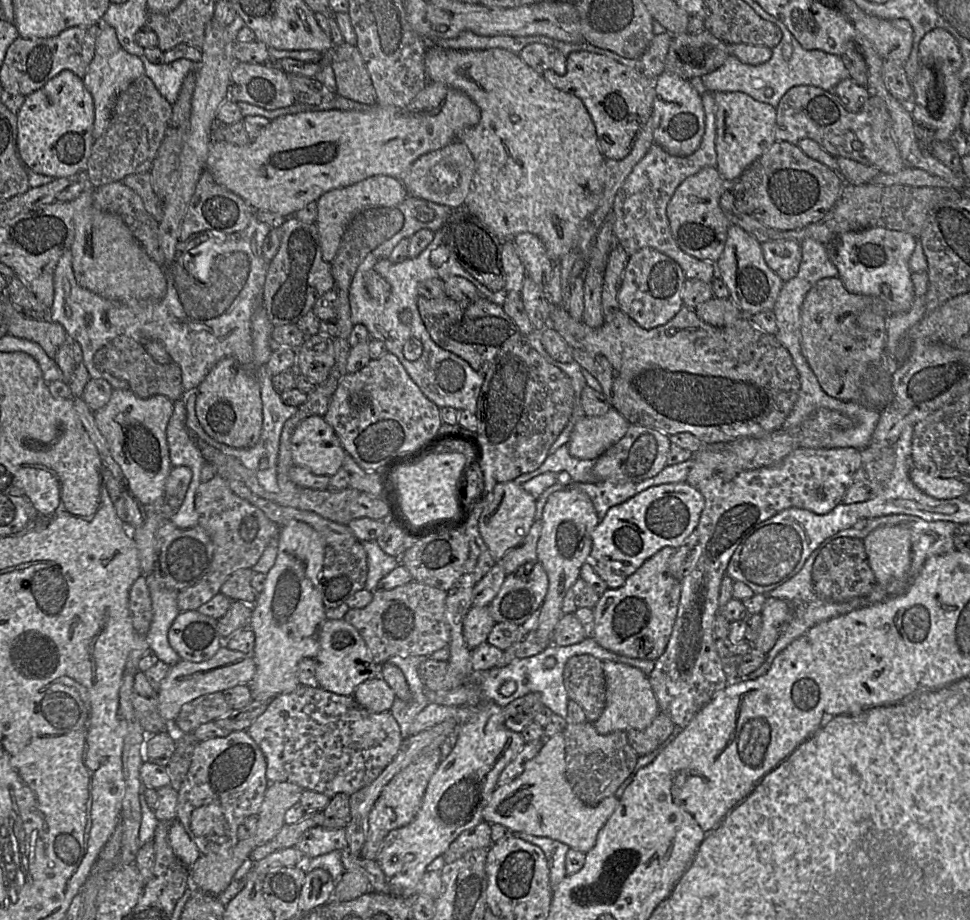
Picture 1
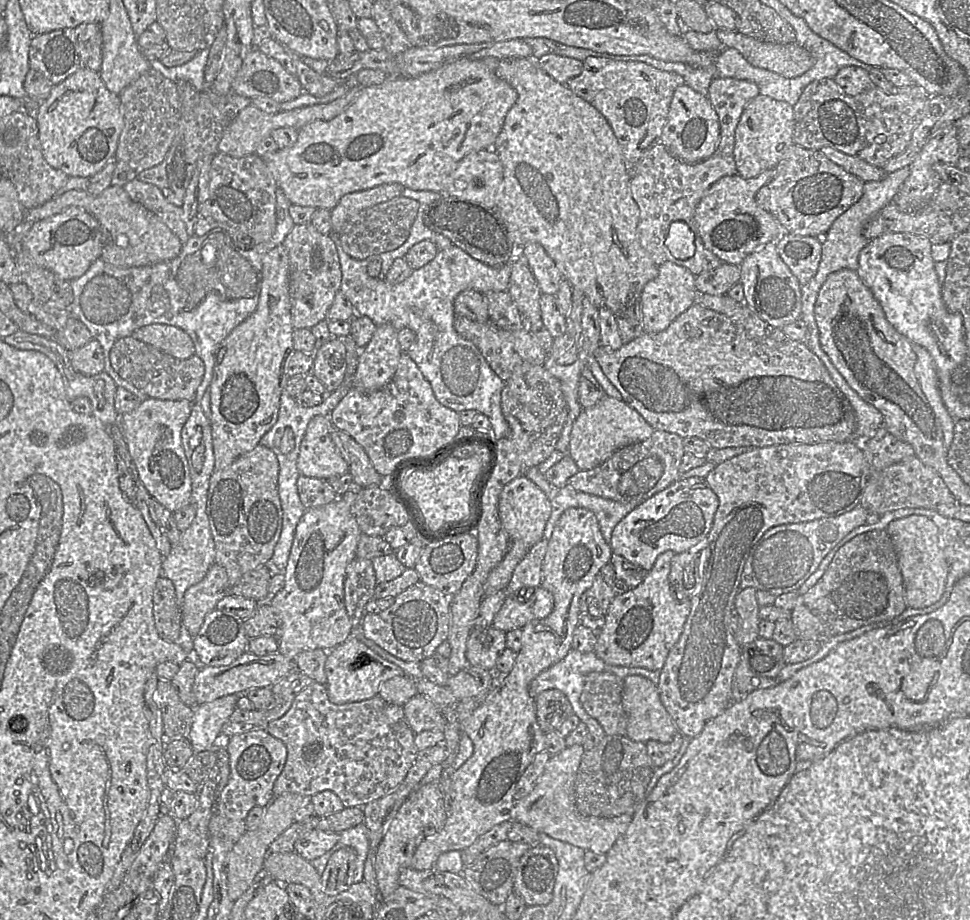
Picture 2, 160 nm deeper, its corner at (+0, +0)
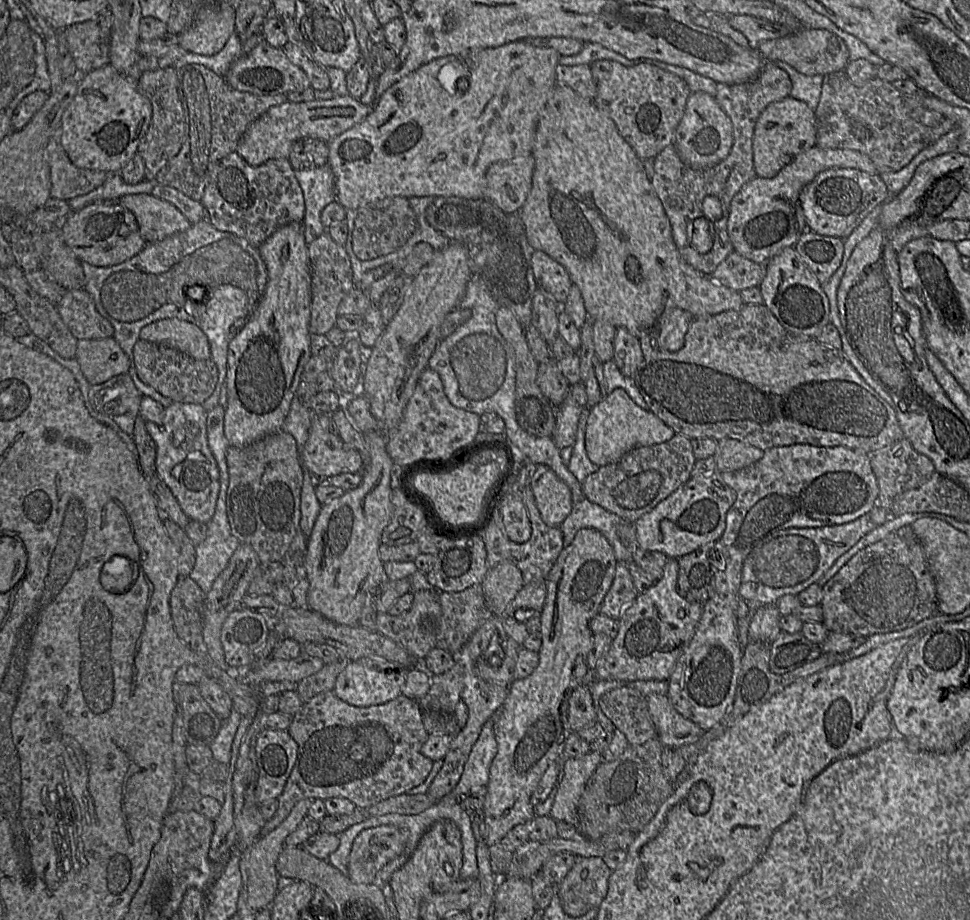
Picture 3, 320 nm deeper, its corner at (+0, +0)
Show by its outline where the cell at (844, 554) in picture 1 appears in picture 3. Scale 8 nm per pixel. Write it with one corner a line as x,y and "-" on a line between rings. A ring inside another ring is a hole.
910,525
853,555
822,585
823,625
834,633
870,636
911,627
939,613
936,583

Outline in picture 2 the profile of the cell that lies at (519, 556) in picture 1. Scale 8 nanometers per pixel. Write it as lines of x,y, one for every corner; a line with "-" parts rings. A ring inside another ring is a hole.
544,537
533,545
524,558
516,565
511,580
504,592
507,596
526,594
523,588
541,586
542,562
548,546
548,539

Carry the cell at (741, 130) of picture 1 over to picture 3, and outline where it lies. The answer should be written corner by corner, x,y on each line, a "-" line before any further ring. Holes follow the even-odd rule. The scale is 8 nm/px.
786,97
770,103
758,117
753,133
753,164
759,178
773,178
798,154
816,146
814,109
805,102

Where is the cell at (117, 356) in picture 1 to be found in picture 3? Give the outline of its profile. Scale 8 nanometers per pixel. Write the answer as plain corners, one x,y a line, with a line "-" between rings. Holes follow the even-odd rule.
139,339
133,347
131,362
142,382
173,402
202,404
212,395
218,382
219,373
213,360
195,359
164,344

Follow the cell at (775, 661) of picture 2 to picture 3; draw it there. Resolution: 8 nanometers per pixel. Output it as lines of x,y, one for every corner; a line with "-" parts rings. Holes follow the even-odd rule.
781,632
771,643
769,669
779,675
791,672
818,659
823,654
820,644
806,639
800,632

